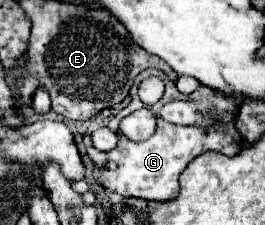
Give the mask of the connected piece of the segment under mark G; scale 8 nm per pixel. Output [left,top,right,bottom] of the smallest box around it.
[93,68,245,200]

